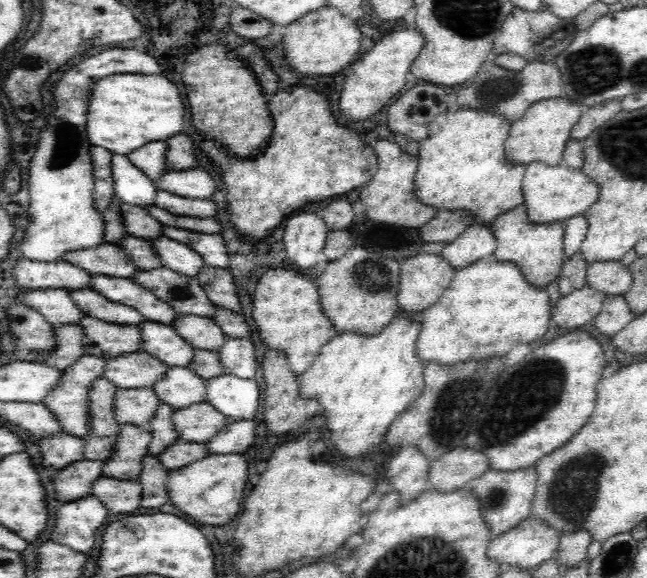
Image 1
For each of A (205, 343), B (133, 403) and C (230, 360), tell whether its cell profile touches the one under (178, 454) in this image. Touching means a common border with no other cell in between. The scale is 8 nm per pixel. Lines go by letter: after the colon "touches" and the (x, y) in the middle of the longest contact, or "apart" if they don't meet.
A: apart
B: apart
C: apart

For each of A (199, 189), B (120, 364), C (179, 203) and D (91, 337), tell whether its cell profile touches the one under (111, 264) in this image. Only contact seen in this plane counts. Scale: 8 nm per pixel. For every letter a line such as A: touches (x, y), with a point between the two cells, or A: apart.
A: apart
B: apart
C: apart
D: apart

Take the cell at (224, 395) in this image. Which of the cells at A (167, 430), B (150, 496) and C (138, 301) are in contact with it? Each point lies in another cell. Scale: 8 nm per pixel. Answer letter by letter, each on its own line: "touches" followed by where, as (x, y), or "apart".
A: apart
B: apart
C: apart

